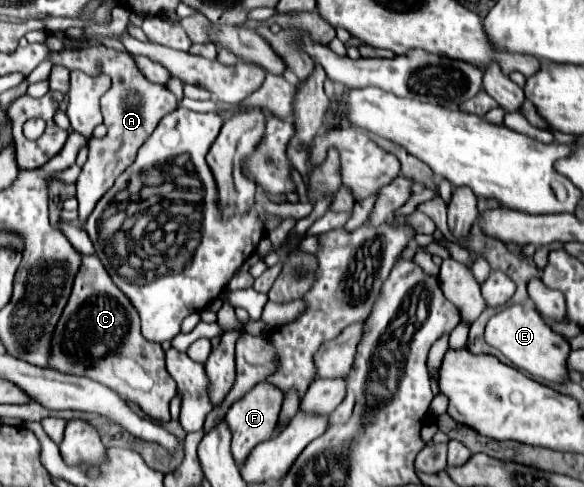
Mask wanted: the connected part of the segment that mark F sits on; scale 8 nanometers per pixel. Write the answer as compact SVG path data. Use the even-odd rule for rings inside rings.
M258 383L238 403L234 403L234 407L228 409L226 423L232 431L232 457L238 465L242 465L248 459L248 455L258 443L268 441L272 437L280 407L282 407L282 391L278 391L276 387L270 387L268 383Z

